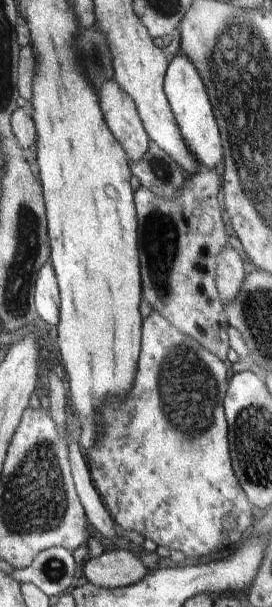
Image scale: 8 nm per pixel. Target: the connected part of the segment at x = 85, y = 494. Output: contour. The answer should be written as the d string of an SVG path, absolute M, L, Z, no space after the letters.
M67 431L65 435L67 439L67 449L69 449L69 465L71 465L71 477L73 477L73 485L77 491L77 497L81 501L81 507L85 509L85 517L87 521L107 539L115 539L115 521L113 517L109 517L107 507L103 505L103 499L99 497L99 491L93 487L91 481L91 473L87 469L87 463L79 451L79 443L75 443Z

